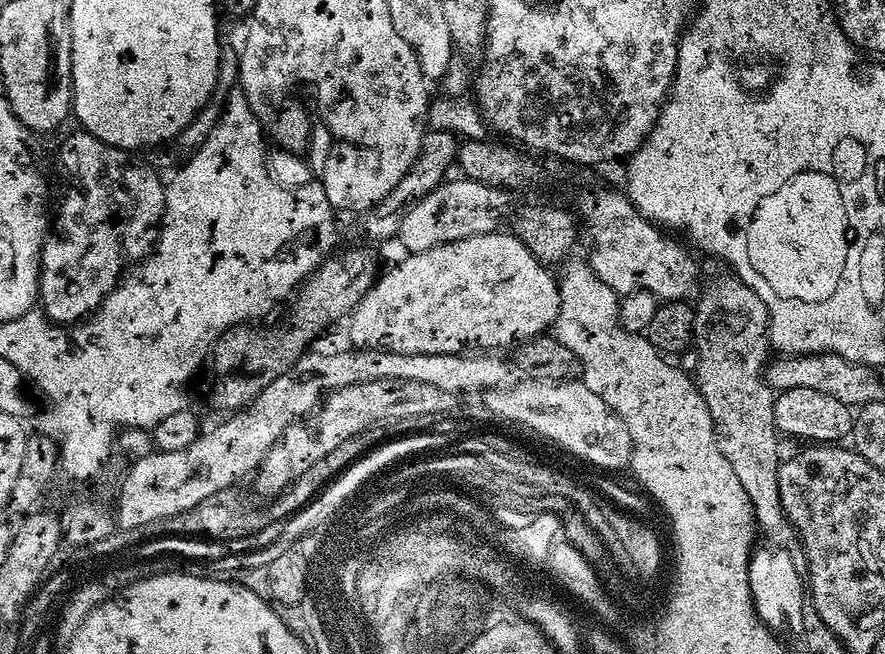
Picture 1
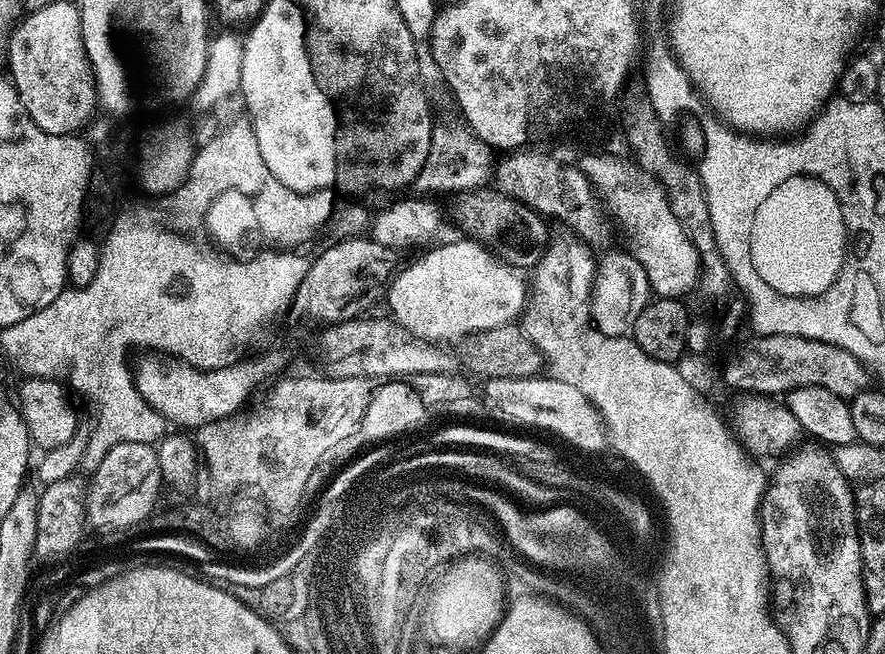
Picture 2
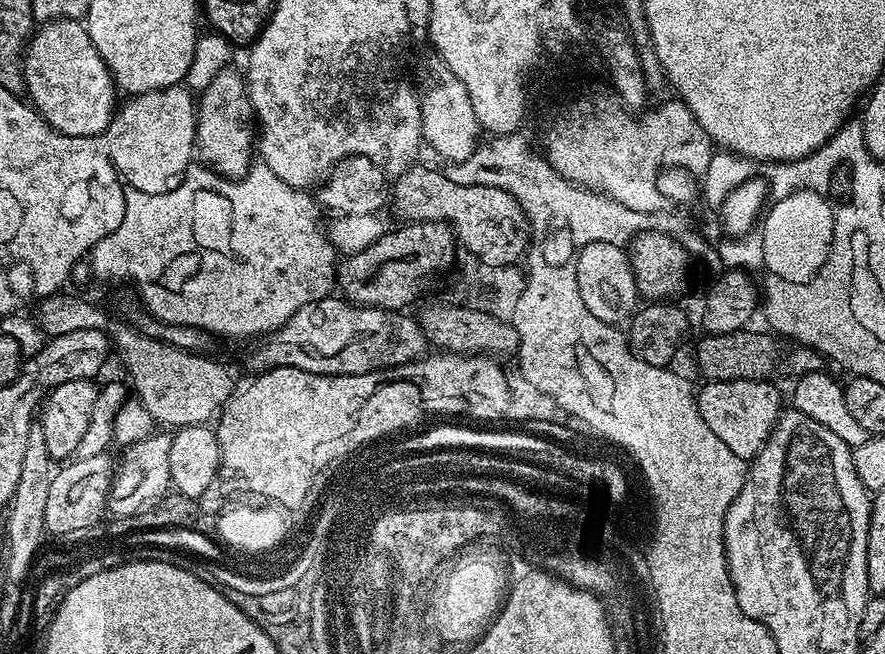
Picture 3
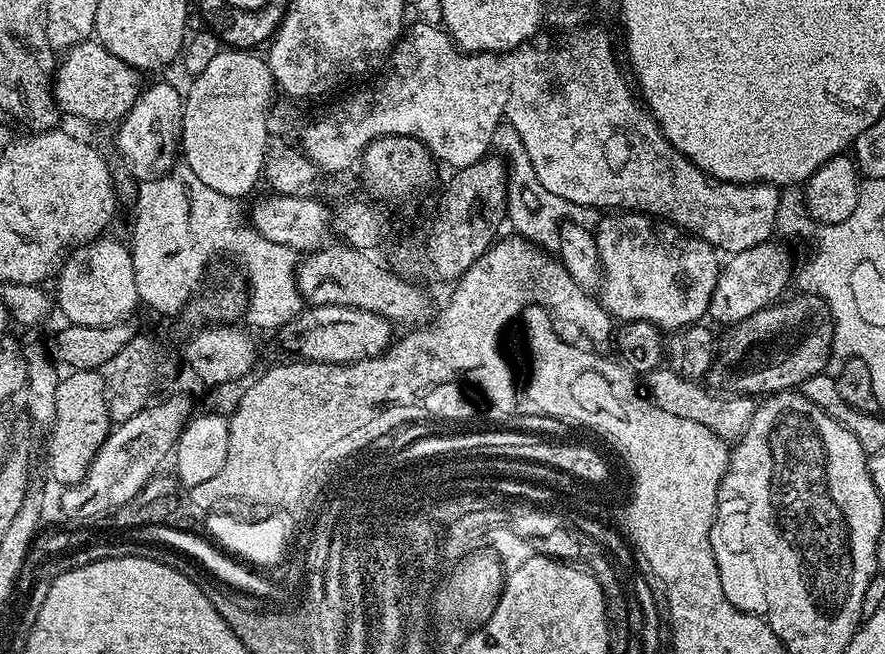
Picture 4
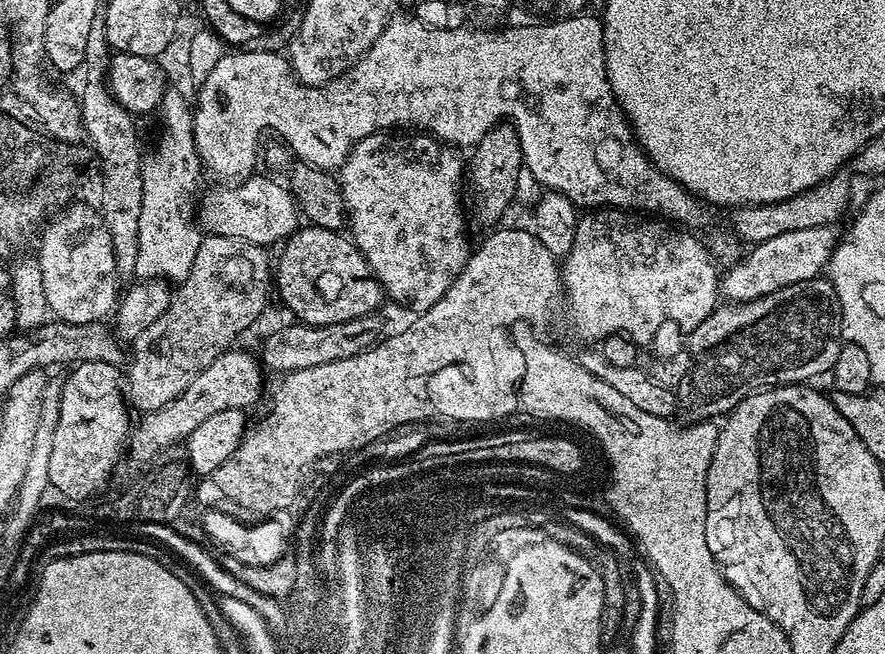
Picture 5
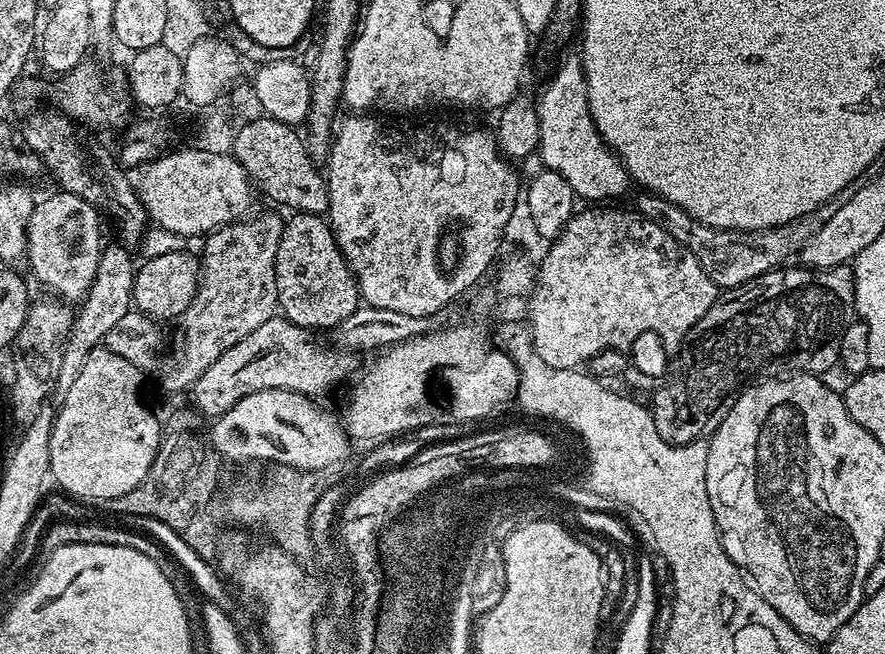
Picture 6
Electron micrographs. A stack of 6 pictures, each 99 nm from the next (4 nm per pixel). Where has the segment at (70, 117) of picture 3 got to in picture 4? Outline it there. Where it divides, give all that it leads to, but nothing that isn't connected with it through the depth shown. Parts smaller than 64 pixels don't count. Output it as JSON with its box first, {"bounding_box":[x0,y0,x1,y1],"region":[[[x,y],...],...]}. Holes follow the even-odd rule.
{"bounding_box":[54,39,142,121],"region":[[[95,39],[83,40],[63,53],[54,69],[54,91],[61,113],[80,120],[119,121],[134,106],[142,91],[142,73],[131,68],[122,58],[114,58]],[[64,56],[64,60],[63,60]]]}

